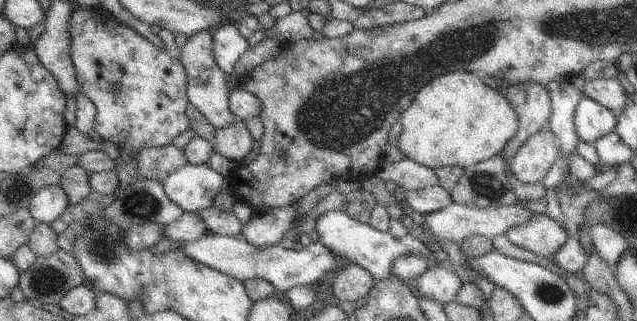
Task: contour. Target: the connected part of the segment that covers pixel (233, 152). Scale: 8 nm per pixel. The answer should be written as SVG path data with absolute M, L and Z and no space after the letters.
M235 117L236 121L224 129L216 129L213 140L214 150L236 166L243 163L243 158L251 152L252 136L245 126L245 121Z

